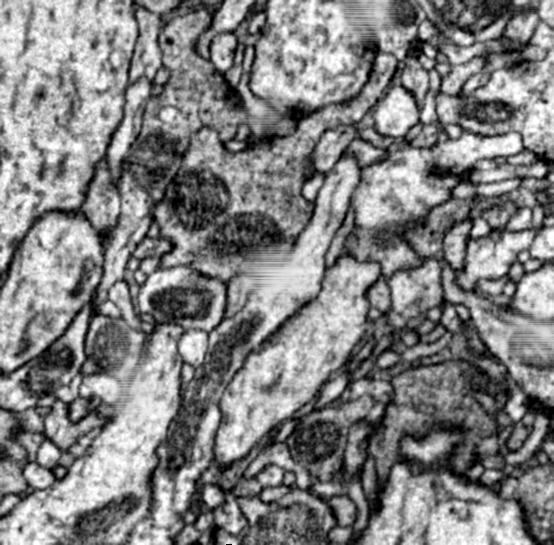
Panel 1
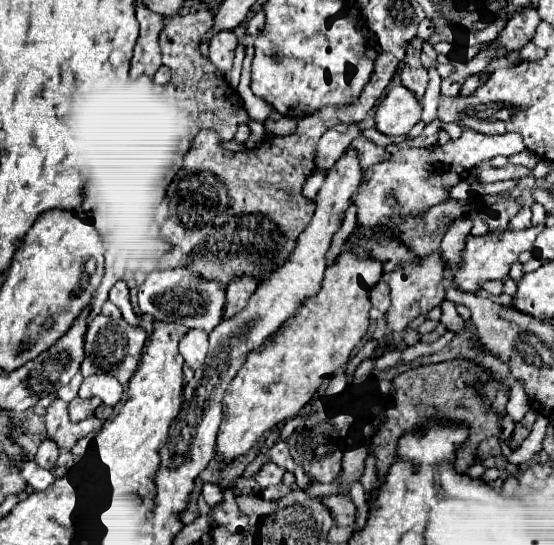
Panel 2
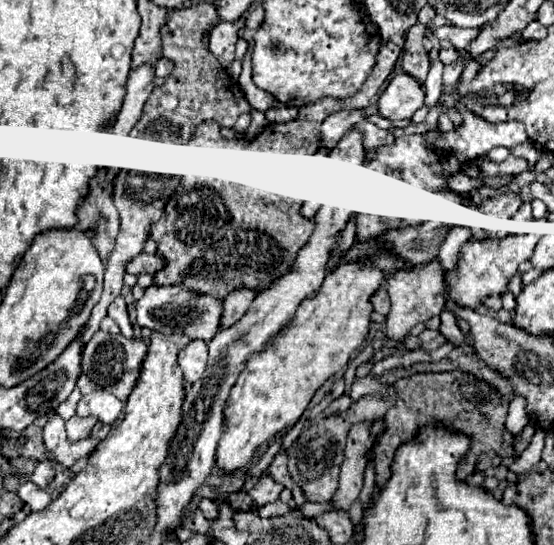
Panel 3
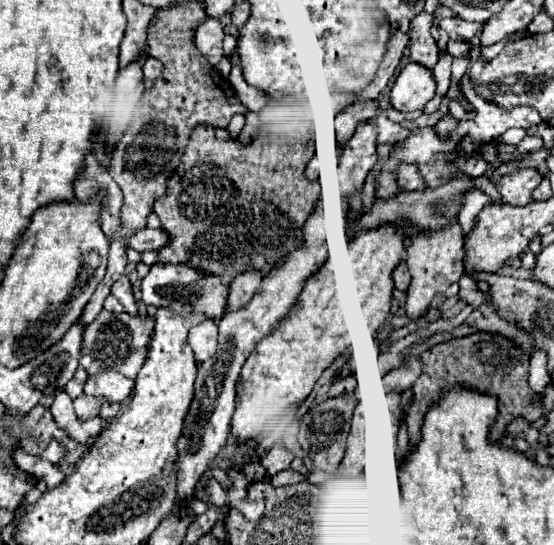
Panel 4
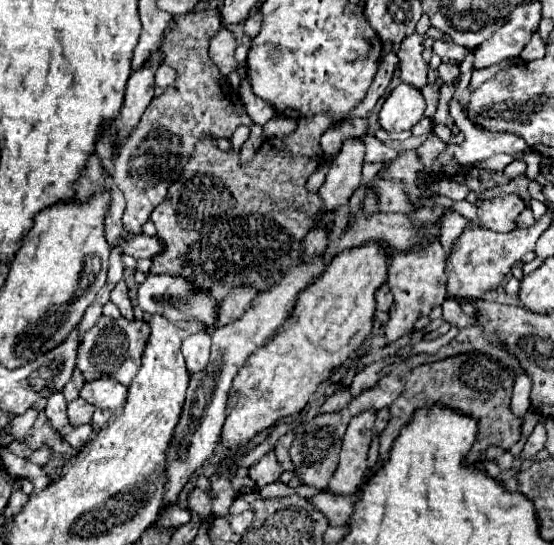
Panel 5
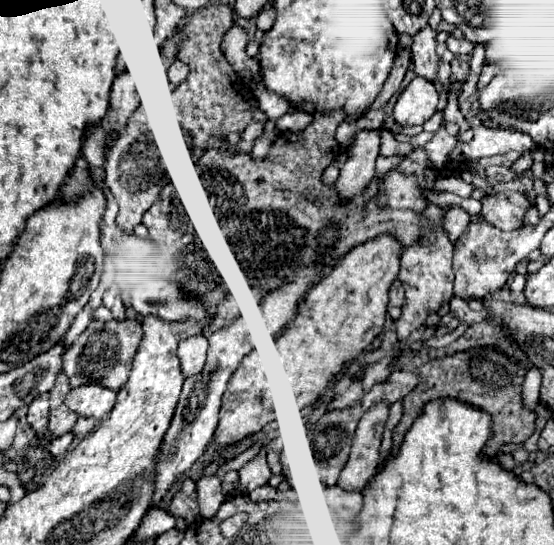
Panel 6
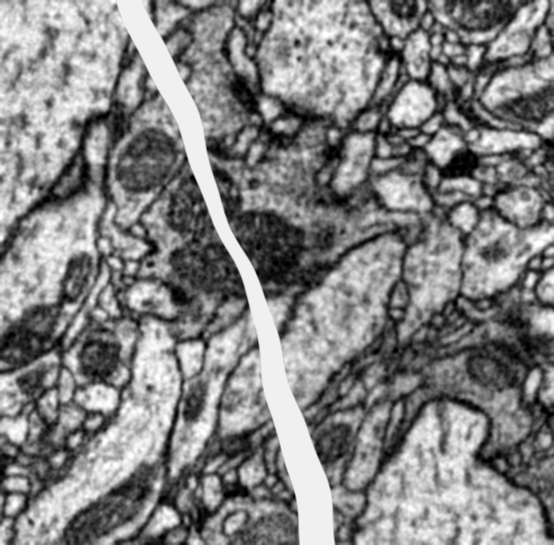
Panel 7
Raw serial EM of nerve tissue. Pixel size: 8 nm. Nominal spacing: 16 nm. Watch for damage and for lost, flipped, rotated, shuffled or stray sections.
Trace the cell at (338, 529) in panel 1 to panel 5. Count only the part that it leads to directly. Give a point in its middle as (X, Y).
(334, 535)

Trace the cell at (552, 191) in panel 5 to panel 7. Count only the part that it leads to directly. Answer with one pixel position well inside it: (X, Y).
(496, 257)

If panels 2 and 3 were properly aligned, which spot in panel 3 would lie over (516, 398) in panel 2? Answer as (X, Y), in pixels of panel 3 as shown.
(514, 413)

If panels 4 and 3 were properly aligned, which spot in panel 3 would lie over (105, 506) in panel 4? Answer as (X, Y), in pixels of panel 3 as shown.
(88, 532)

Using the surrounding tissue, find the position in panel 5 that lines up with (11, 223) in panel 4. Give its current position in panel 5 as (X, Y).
(14, 224)

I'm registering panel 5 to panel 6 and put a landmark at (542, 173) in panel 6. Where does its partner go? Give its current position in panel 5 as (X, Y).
(537, 175)

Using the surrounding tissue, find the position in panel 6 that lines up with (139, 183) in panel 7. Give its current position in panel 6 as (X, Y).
(139, 184)

